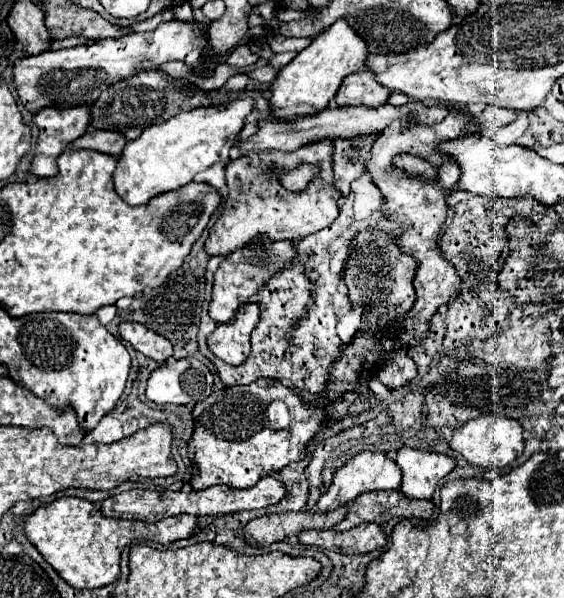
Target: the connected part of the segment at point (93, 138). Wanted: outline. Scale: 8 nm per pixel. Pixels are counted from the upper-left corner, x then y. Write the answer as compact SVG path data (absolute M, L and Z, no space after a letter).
M93 127L73 143L75 149L91 149L91 151L99 151L115 157L121 155L125 145L127 145L127 139L125 135L119 135L119 131L95 131Z

